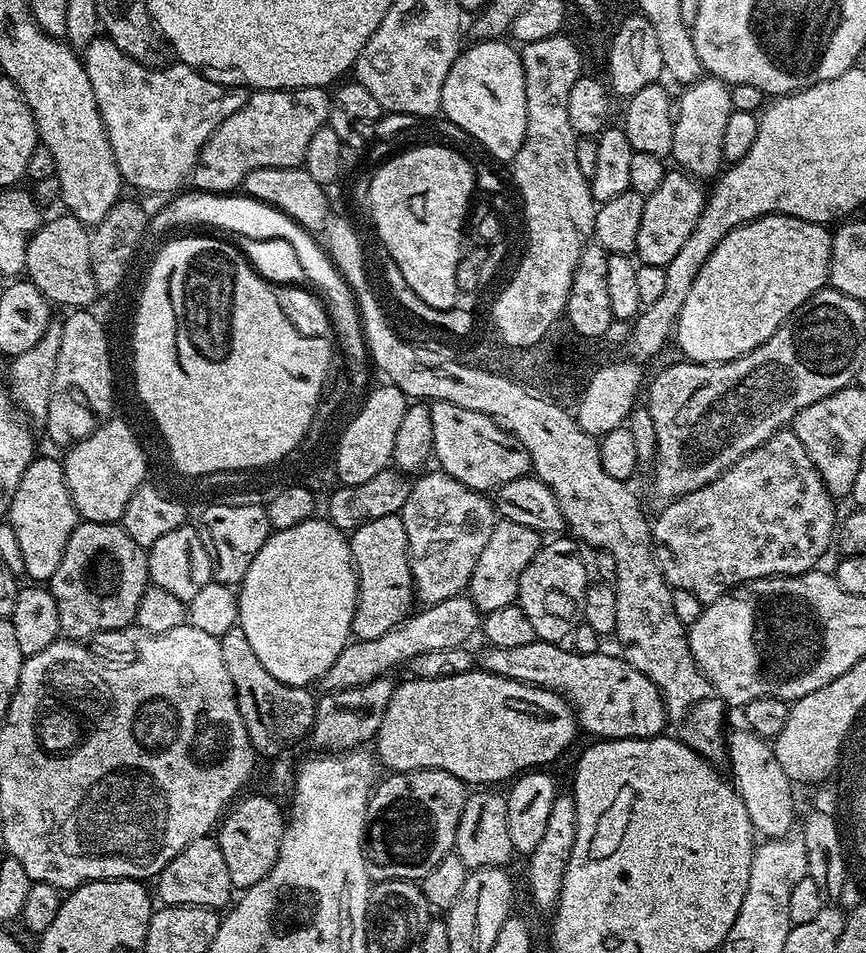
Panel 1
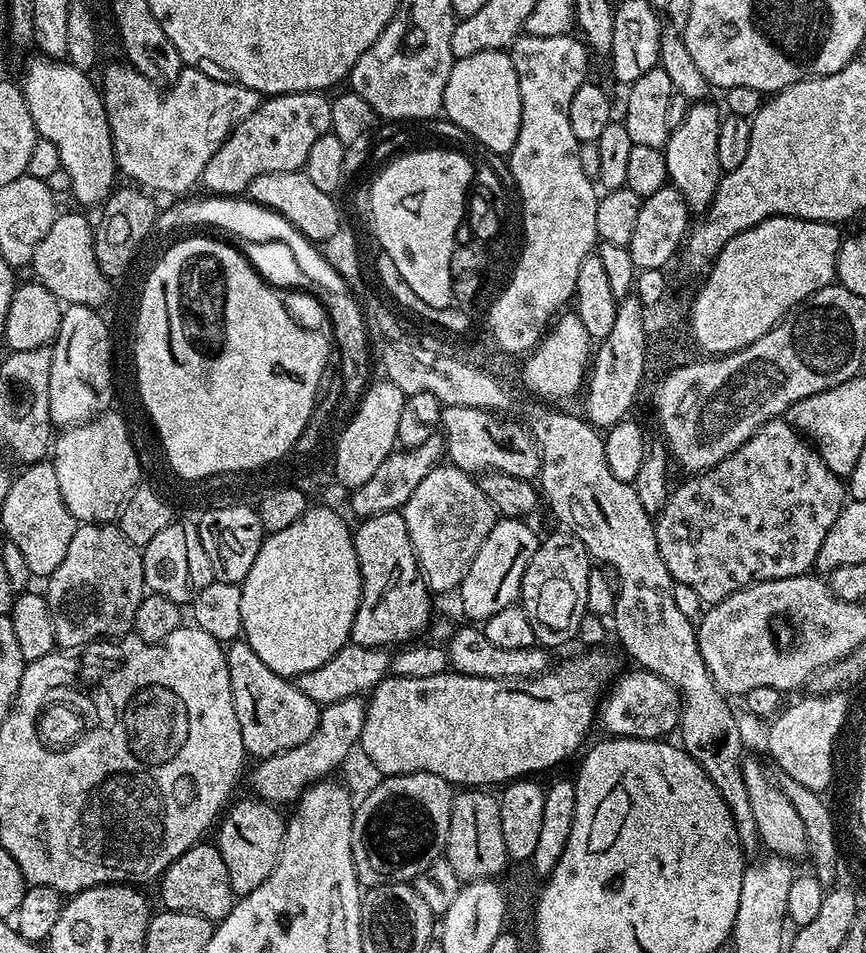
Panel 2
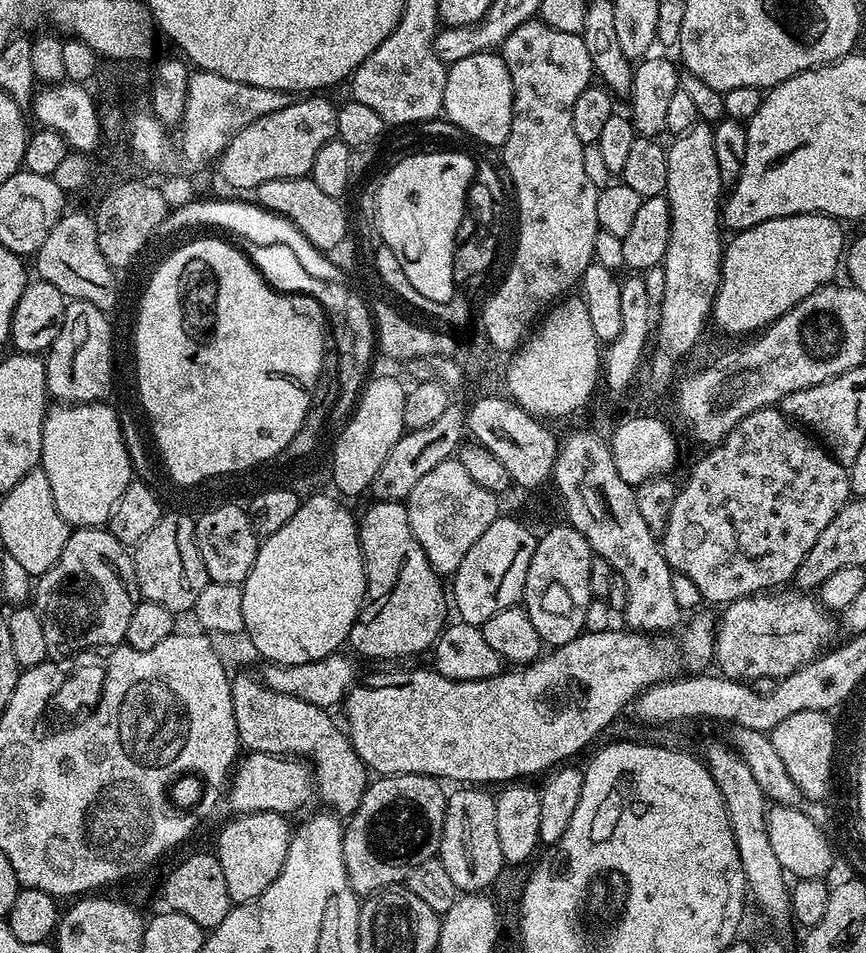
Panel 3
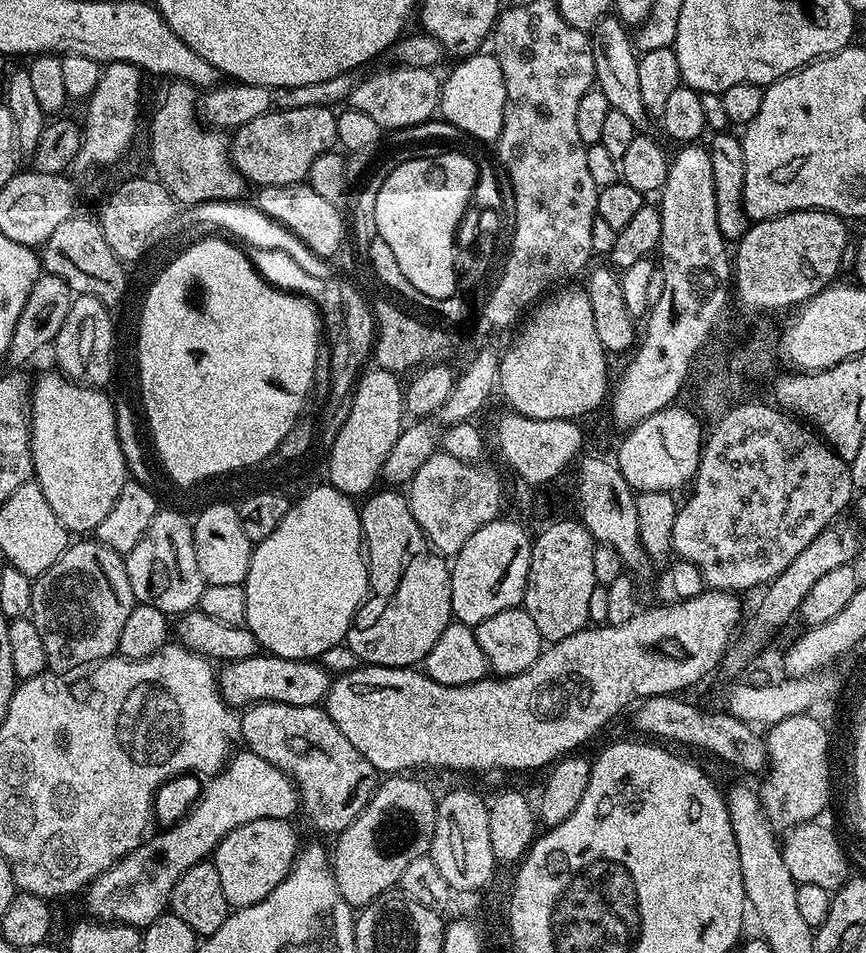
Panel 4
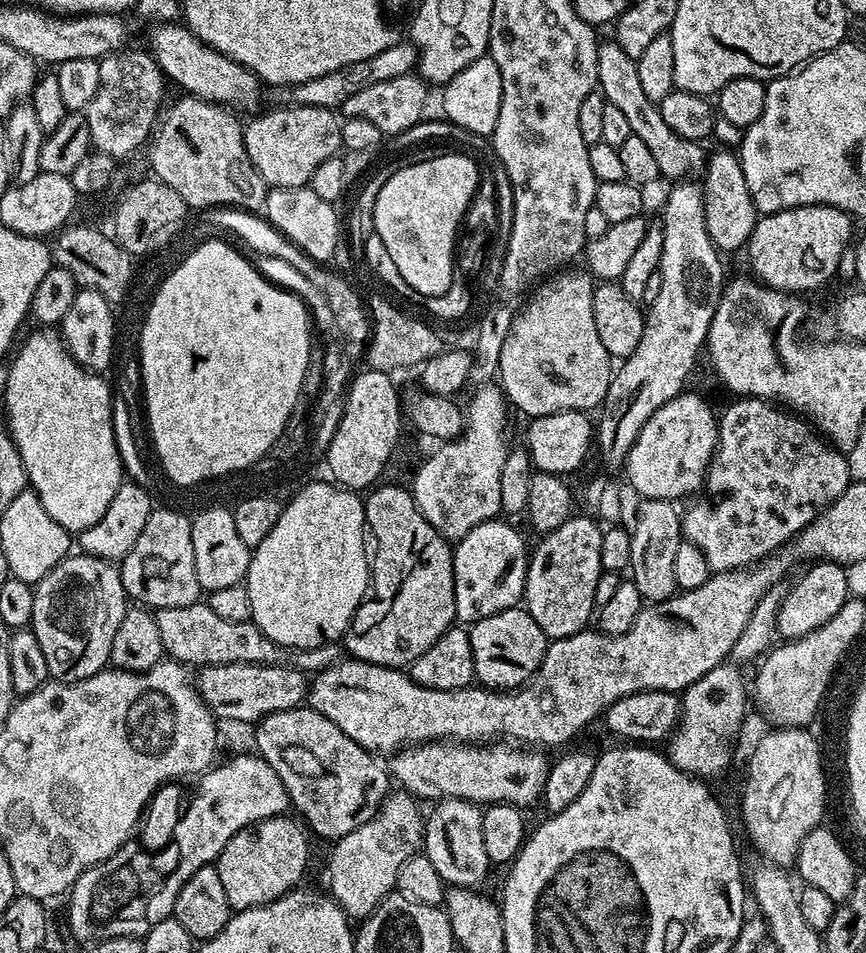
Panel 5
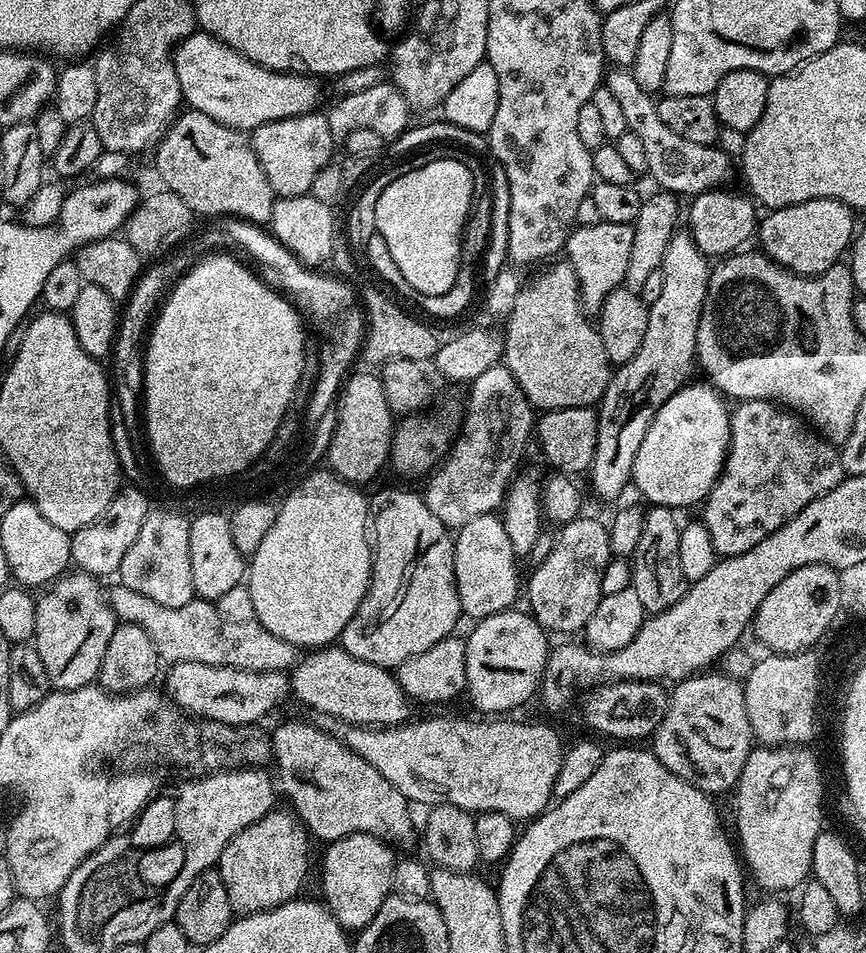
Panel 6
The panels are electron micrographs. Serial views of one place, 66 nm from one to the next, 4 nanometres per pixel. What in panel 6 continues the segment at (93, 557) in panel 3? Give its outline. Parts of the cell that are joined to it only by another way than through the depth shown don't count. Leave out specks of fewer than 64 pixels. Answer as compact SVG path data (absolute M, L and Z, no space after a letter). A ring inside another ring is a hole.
M76 570L61 576L43 593L44 597L37 599L34 643L38 654L42 654L42 666L46 666L48 683L53 689L78 690L99 677L102 658L106 658L106 645L118 623L100 584L97 577Z

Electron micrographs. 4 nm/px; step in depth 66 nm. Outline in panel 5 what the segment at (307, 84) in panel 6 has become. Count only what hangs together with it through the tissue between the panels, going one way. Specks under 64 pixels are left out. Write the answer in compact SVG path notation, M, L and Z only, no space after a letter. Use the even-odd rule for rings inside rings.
M161 23L157 28L157 32L152 36L150 53L173 85L176 83L178 87L184 88L180 90L189 96L208 100L211 104L227 106L232 110L252 108L259 102L262 81L250 70L216 52L209 44L201 42L183 23Z

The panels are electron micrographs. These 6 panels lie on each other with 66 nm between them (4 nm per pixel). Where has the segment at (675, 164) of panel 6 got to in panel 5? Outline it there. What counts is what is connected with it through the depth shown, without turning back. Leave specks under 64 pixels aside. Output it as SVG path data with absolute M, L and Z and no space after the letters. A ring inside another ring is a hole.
M605 39L598 50L598 84L597 87L604 95L605 101L625 115L629 121L630 130L633 136L641 139L649 147L649 151L657 160L660 175L663 179L676 182L687 179L690 174L697 174L705 167L706 152L697 141L682 138L666 125L660 114L659 105L648 98L639 84L638 66L636 60L622 50L615 39Z

